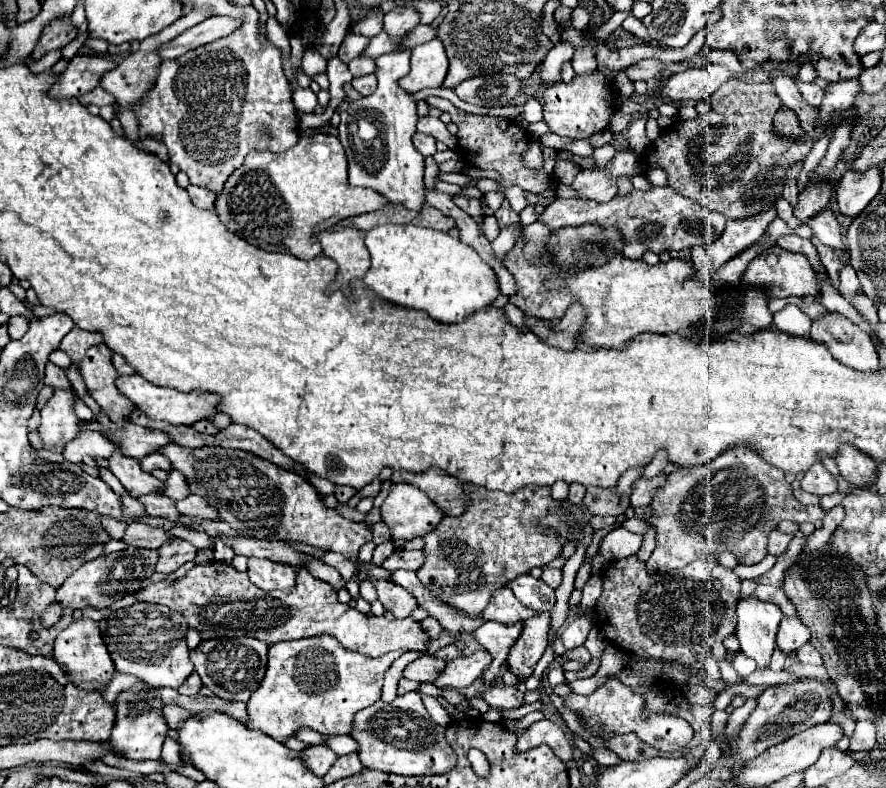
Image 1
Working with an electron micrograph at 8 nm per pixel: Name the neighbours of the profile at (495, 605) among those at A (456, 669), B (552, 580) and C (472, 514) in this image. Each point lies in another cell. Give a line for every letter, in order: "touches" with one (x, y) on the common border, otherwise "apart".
A: apart
B: apart
C: touches (490, 597)

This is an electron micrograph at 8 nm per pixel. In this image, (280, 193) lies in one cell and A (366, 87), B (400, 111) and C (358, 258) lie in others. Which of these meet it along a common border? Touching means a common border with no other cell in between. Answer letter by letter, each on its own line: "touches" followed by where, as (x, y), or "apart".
A: apart
B: touches (348, 178)
C: touches (319, 241)

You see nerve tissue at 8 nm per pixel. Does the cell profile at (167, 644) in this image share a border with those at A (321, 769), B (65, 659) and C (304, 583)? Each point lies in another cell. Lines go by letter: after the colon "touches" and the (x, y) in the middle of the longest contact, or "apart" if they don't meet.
A: apart
B: touches (106, 647)
C: touches (169, 608)

